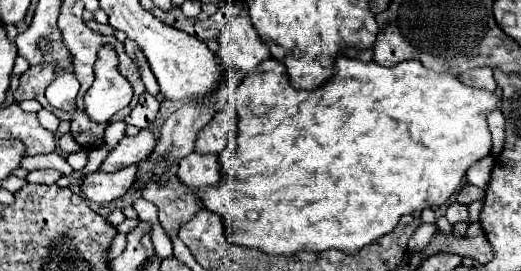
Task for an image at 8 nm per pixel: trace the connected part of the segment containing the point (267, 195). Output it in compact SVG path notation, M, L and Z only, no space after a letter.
M339 57L335 75L319 89L315 91L297 91L291 87L287 73L283 71L283 65L277 59L267 59L251 77L245 77L235 93L235 105L239 113L239 123L237 123L237 133L231 139L231 149L225 149L221 155L221 173L223 181L211 189L197 189L195 197L199 203L221 215L225 221L227 229L227 239L235 245L243 247L255 247L267 255L295 255L297 251L327 251L327 249L339 249L345 253L355 253L369 245L371 241L383 237L385 233L391 233L397 227L399 217L421 211L431 205L441 205L445 203L451 193L461 185L461 177L465 171L481 161L485 155L491 151L491 135L487 127L487 113L495 109L497 105L497 95L489 93L485 89L473 89L463 85L457 75L453 73L435 73L431 69L425 69L417 59L403 61L395 67L381 67L379 63L363 63L359 59L347 59Z

